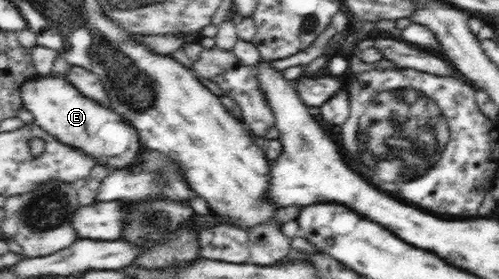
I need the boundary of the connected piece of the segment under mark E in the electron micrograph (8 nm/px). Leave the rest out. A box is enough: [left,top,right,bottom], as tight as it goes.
[18,75,141,169]

